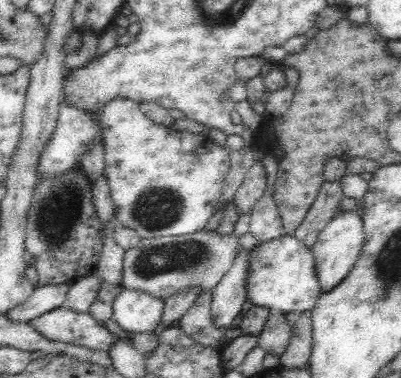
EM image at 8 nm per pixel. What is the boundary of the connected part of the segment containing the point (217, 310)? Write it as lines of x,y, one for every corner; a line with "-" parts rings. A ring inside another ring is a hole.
252,247
238,251
230,271
220,280
211,296
214,323
224,330
230,327
248,298
248,278
251,276
253,255

